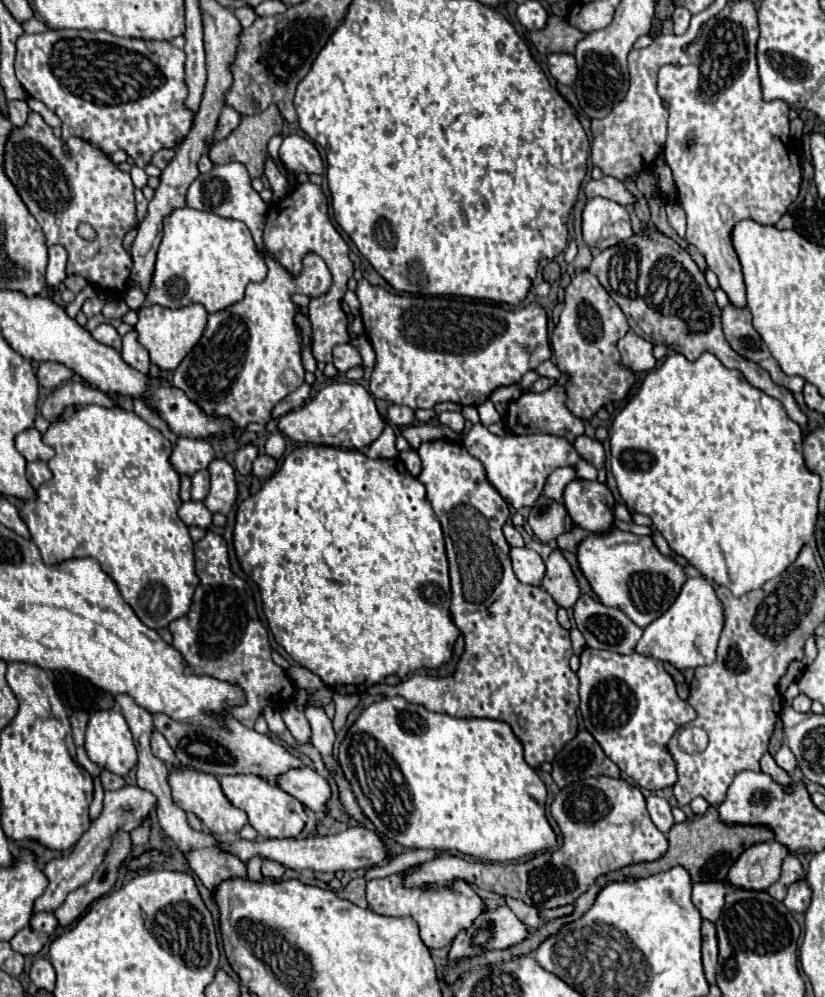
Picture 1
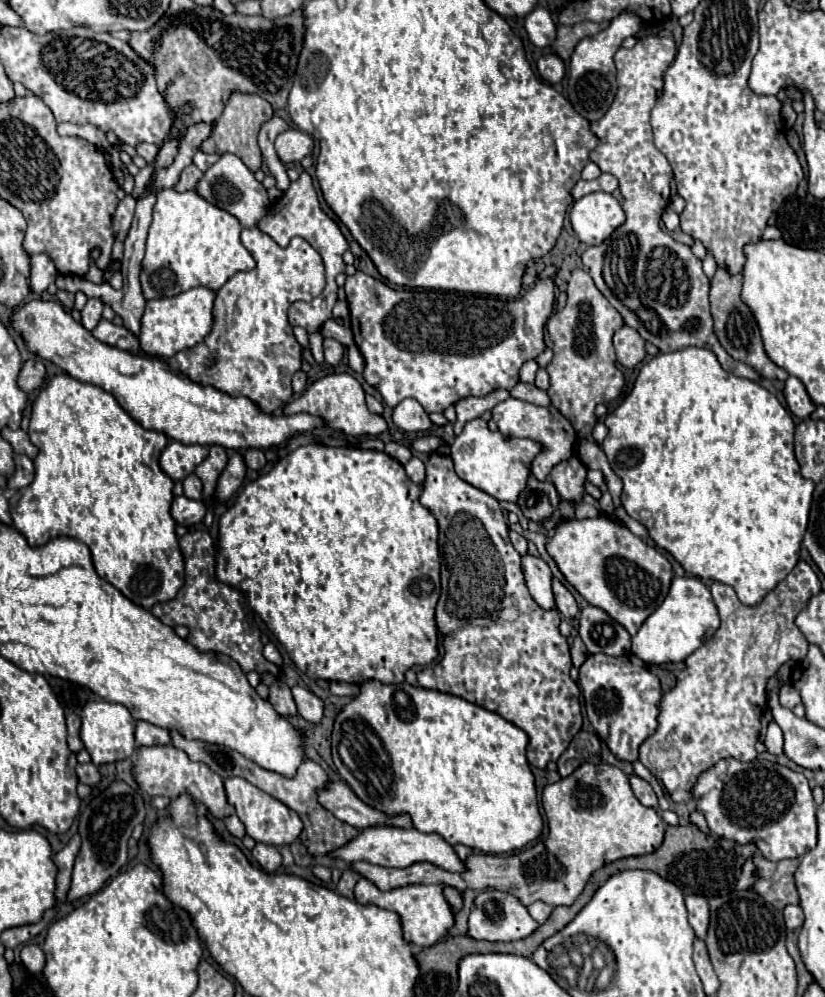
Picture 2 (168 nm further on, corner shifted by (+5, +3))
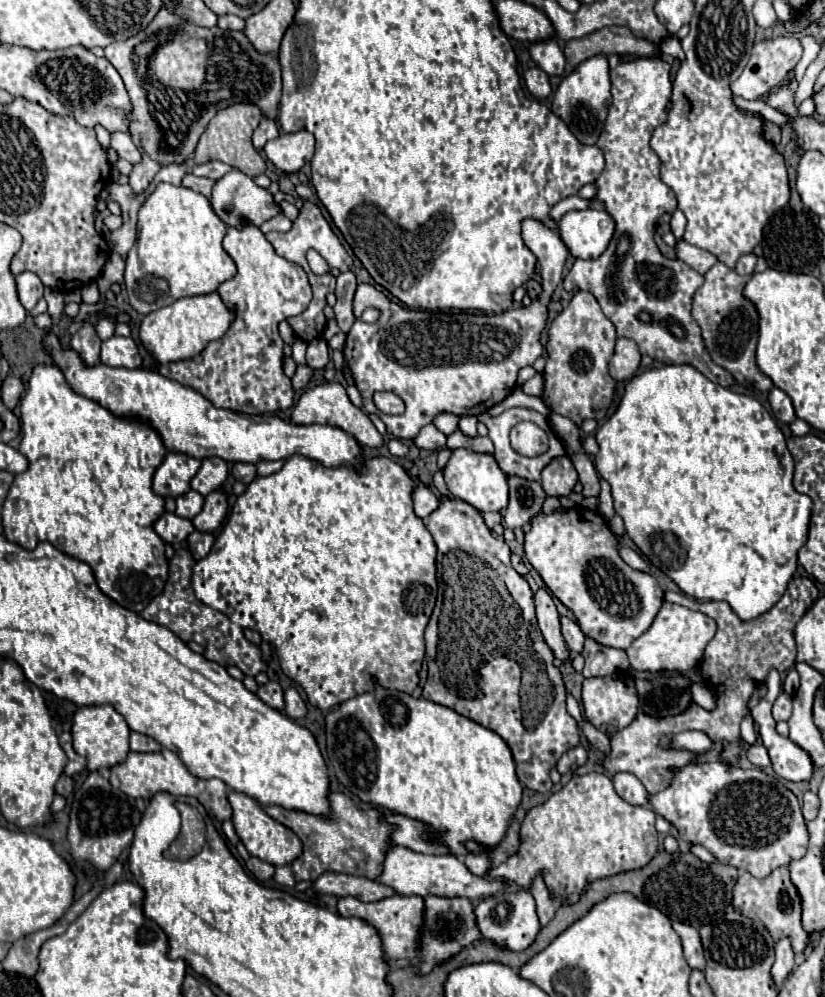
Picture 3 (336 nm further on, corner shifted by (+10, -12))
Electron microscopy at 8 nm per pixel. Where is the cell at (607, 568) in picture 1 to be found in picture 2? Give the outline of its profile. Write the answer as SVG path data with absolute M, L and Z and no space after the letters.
M609 517L561 519L547 539L547 553L589 605L609 613L631 635L663 603L673 579L671 563L663 553Z

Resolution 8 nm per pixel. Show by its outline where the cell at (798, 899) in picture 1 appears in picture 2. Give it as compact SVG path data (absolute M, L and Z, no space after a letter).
M789 905L785 907L785 925L787 925L787 931L795 931L803 925L803 909L799 905Z

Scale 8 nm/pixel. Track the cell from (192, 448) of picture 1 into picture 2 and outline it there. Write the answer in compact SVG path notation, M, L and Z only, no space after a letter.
M171 441L159 459L159 465L163 473L167 473L173 481L183 481L189 473L195 471L195 465L199 465L209 453L209 447L205 445L185 445L179 441Z

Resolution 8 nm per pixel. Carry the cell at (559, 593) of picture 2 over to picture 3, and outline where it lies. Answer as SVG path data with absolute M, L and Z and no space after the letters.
M566 616L560 618L560 624L562 624L562 636L564 636L568 648L574 650L574 652L580 652L582 644L584 644L584 634L582 634L580 626L574 620L566 618Z

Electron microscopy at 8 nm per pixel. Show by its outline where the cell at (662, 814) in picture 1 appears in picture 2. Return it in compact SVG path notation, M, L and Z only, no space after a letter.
M631 775L631 777L629 777L629 783L631 783L631 789L633 789L635 797L637 797L643 805L657 809L657 795L655 795L655 791L651 789L651 785L649 785L647 781L643 781L643 779L637 777L637 775Z

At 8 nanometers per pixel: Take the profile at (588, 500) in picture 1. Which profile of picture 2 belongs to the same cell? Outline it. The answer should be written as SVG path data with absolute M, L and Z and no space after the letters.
M571 457L567 461L557 463L551 469L551 483L557 487L559 495L571 503L579 501L583 497L583 483L585 483L587 467L581 463L579 457Z

